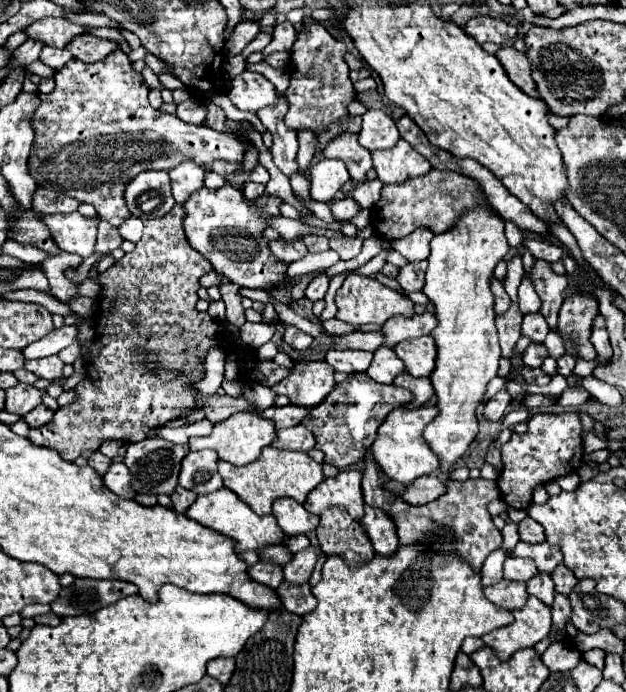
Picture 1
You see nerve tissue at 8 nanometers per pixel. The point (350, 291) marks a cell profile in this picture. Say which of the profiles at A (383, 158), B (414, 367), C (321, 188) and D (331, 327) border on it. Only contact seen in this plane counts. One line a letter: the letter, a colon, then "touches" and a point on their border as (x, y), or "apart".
A: apart
B: apart
C: apart
D: touches (345, 321)

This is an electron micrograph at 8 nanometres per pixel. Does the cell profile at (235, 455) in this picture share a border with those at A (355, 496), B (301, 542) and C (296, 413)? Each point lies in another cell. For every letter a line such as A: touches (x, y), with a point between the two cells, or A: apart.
A: apart
B: apart
C: touches (269, 420)

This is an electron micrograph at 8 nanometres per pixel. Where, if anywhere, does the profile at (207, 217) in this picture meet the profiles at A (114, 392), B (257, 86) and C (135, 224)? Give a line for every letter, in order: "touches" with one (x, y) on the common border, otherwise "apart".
A: touches (189, 242)
B: apart
C: apart

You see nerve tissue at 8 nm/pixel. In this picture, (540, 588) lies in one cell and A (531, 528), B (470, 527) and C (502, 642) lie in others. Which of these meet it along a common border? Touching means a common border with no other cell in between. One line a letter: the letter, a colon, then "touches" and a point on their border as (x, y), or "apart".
A: apart
B: apart
C: touches (539, 599)

